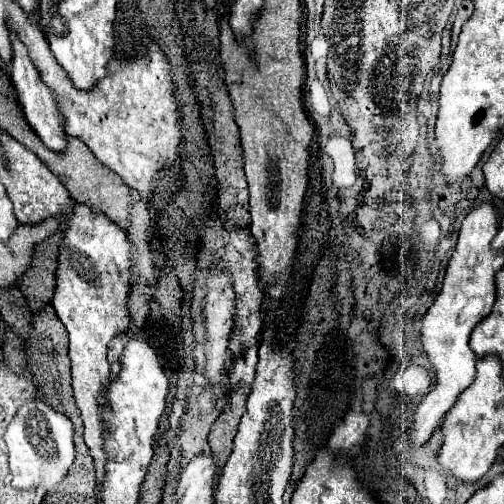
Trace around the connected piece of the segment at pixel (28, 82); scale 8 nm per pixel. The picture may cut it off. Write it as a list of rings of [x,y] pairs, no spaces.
[[[11,31],[11,45],[13,45],[13,59],[11,59],[11,81],[15,83],[15,89],[17,89],[17,99],[23,107],[23,113],[25,113],[25,119],[27,123],[31,125],[31,129],[35,131],[35,135],[45,143],[45,147],[49,147],[51,151],[55,153],[63,153],[65,151],[65,123],[63,123],[63,115],[59,115],[59,105],[57,105],[57,99],[53,95],[53,91],[41,81],[41,75],[37,71],[37,67],[33,65],[33,61],[29,59],[29,53],[27,53],[27,47],[19,41],[17,33]]]

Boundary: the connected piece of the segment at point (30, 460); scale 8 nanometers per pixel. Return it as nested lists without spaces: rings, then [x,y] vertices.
[[[29,401],[17,411],[11,425],[7,427],[5,441],[9,447],[9,479],[11,485],[21,491],[53,491],[67,477],[75,459],[73,423],[43,401]]]

